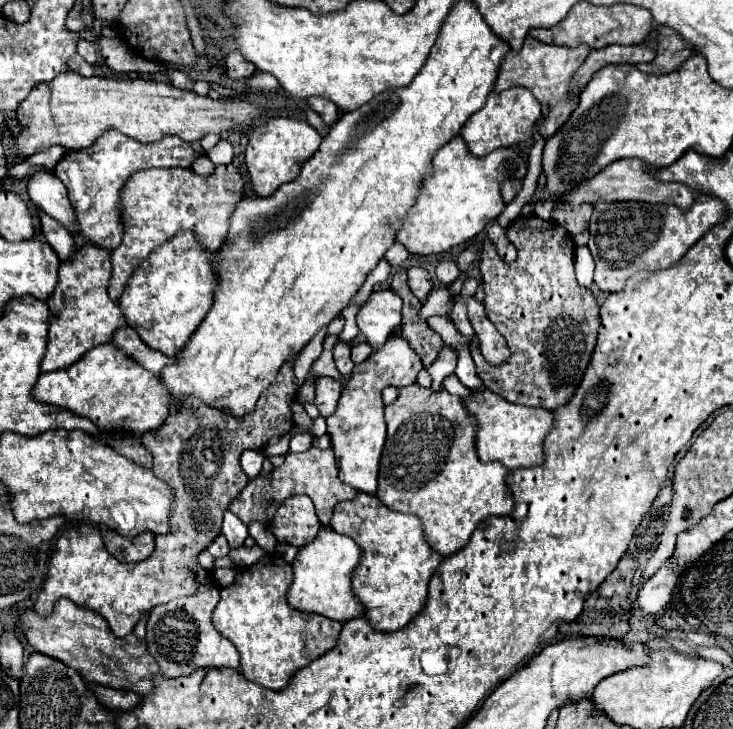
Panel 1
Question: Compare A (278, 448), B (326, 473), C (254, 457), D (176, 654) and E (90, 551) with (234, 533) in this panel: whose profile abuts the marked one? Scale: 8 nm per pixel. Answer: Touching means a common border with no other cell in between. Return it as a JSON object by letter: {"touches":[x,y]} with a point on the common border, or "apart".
{"A":"apart","B":{"touches":[237,517]},"C":"apart","D":"apart","E":{"touches":[222,521]}}

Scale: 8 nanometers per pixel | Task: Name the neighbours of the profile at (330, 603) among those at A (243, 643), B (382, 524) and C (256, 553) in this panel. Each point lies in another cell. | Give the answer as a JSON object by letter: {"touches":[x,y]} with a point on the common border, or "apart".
{"A":{"touches":[300,609]},"B":{"touches":[354,567]},"C":"apart"}

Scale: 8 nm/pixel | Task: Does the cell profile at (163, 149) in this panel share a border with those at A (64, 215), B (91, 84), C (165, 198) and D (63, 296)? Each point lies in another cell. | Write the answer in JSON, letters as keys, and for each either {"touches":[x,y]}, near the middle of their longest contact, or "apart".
{"A":{"touches":[72,208]},"B":{"touches":[132,138]},"C":{"touches":[124,185]},"D":{"touches":[99,246]}}

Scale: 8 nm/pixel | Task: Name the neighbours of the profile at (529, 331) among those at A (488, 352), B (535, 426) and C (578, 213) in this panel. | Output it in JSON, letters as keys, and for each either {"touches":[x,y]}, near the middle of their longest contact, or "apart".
{"A":{"touches":[499,333]},"B":{"touches":[516,403]},"C":{"touches":[562,226]}}

